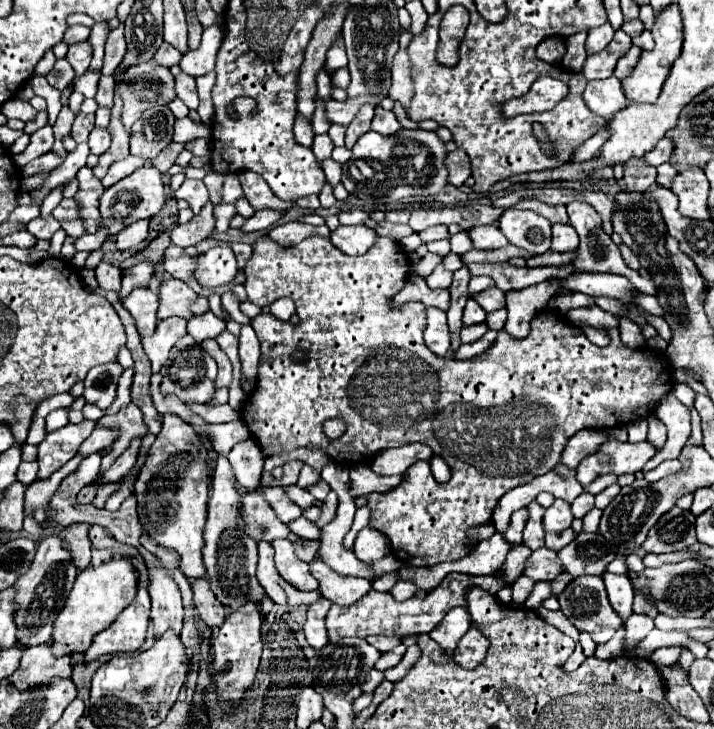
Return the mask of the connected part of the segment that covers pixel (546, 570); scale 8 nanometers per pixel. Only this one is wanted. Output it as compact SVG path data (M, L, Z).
M539 548L527 560L527 568L523 574L533 578L535 582L539 582L539 580L555 580L561 572L563 572L563 564L561 564L557 552L549 550L549 548Z

